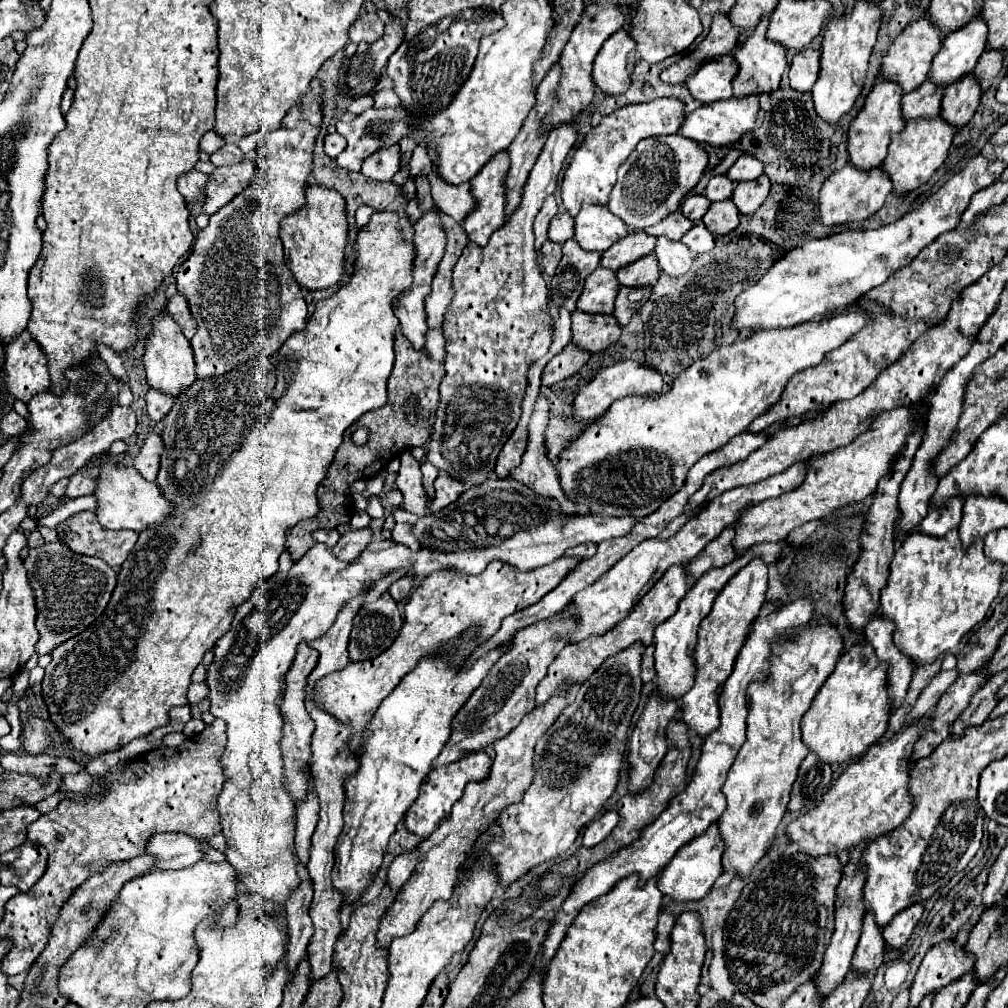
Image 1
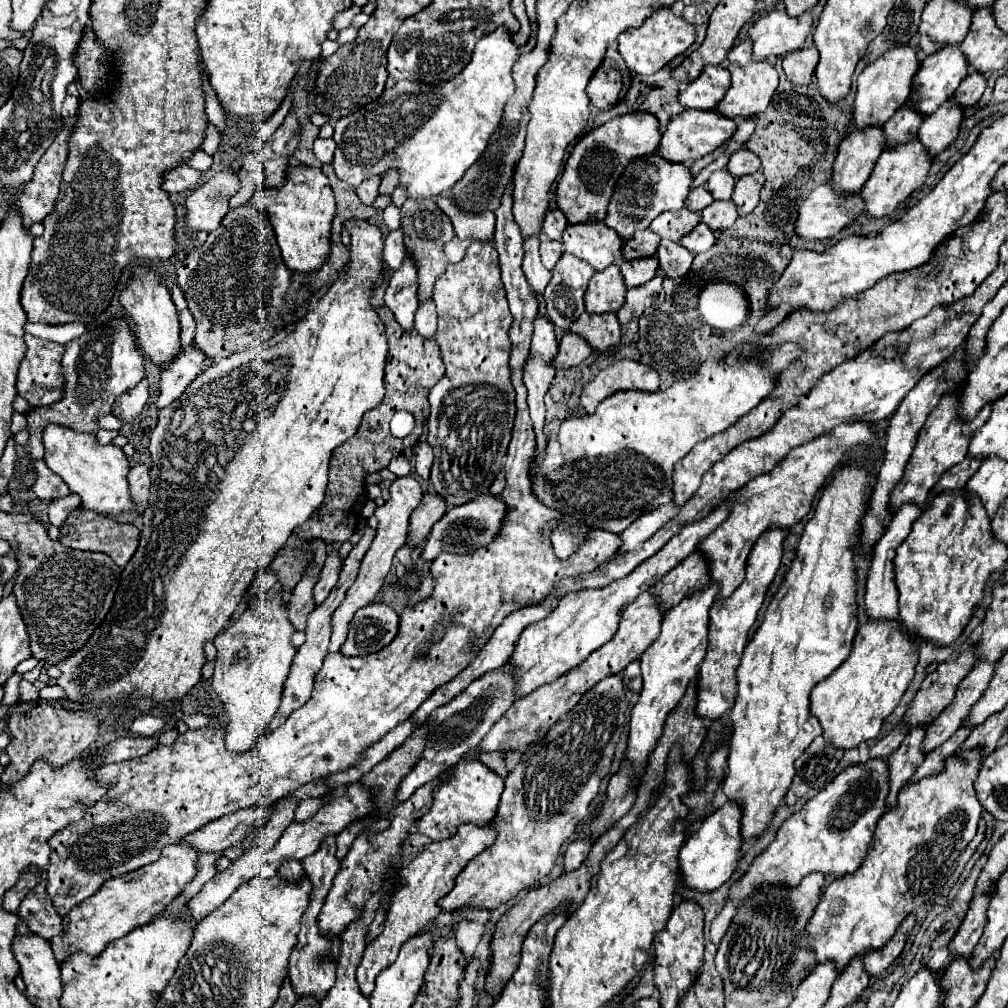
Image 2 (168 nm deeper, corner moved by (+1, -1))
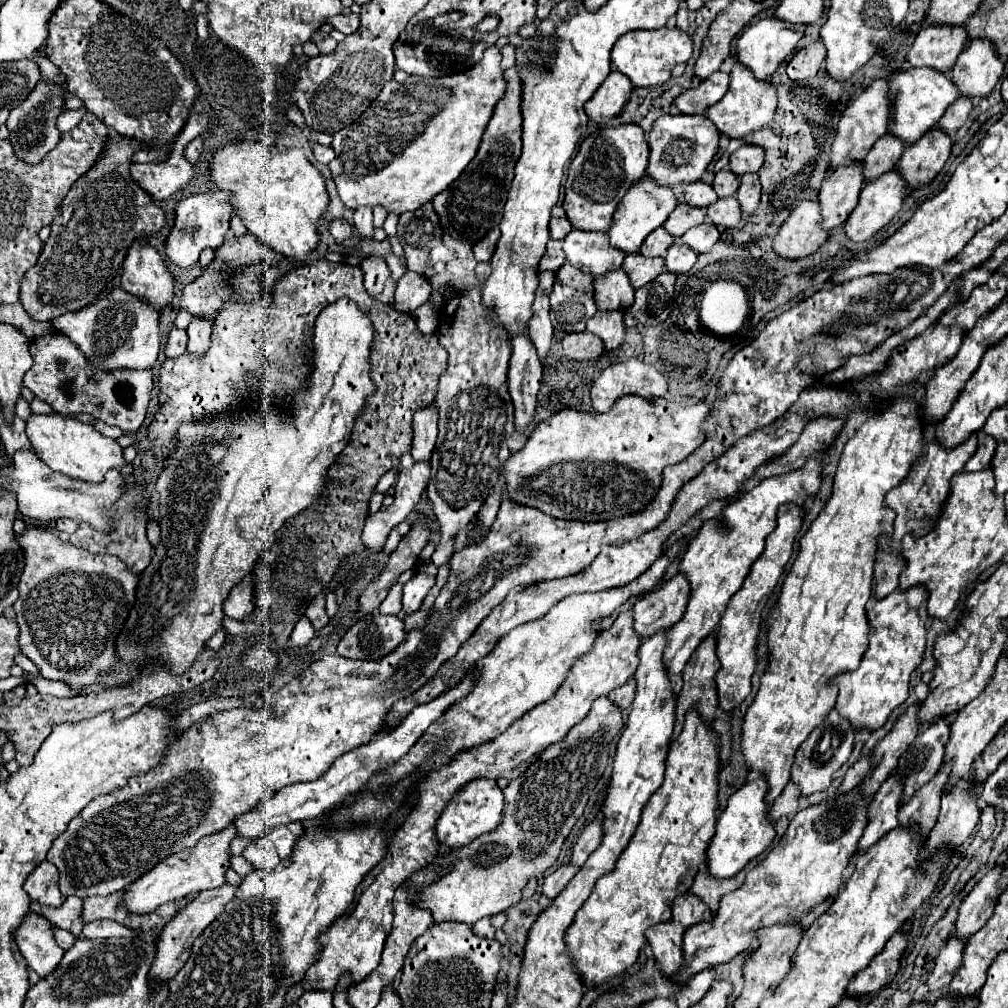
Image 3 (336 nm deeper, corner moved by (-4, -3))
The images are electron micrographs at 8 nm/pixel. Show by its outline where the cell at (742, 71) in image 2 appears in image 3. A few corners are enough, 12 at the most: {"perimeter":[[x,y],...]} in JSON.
{"perimeter":[[735,62],[727,94],[705,116],[723,136],[765,128],[777,90]]}

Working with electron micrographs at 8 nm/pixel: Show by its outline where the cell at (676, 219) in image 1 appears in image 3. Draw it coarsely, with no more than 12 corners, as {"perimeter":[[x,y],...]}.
{"perimeter":[[681,202],[663,228],[683,236],[705,218],[703,208]]}

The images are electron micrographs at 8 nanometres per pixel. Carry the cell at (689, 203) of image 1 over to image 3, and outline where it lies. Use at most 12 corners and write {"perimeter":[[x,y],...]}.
{"perimeter":[[693,182],[685,190],[685,202],[707,208],[717,194],[707,182]]}

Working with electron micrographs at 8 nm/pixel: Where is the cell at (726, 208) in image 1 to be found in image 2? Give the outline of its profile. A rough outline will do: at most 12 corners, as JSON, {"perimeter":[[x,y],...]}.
{"perimeter":[[714,200],[702,222],[714,232],[732,228],[738,210],[732,200]]}

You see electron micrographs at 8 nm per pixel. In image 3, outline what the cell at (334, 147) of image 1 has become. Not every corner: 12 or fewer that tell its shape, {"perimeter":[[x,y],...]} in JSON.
{"perimeter":[[313,144],[313,156],[321,164],[335,158],[331,146]]}

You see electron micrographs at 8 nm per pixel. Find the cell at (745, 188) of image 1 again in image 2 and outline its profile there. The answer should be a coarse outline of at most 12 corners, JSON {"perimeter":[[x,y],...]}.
{"perimeter":[[764,174],[736,180],[732,202],[740,216],[758,206]]}

